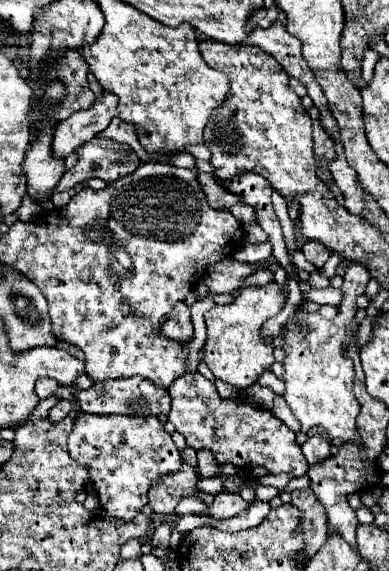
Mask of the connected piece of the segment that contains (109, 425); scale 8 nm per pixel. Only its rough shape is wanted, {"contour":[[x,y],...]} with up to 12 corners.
{"contour":[[81,414],[67,450],[123,522],[183,466],[155,416]]}

